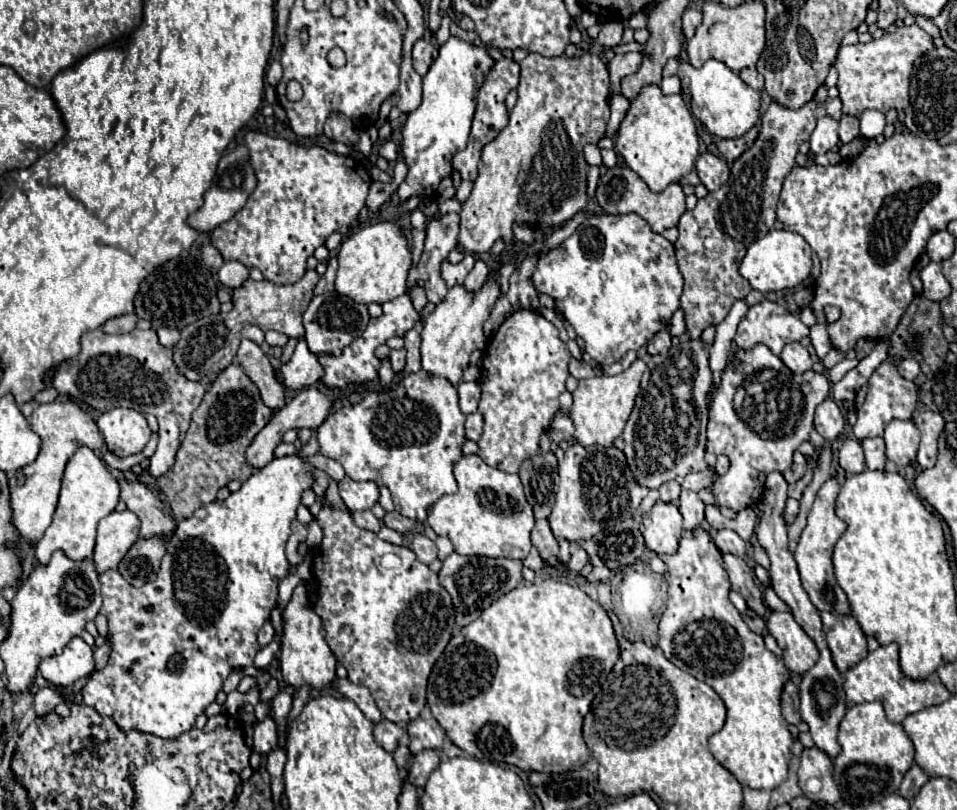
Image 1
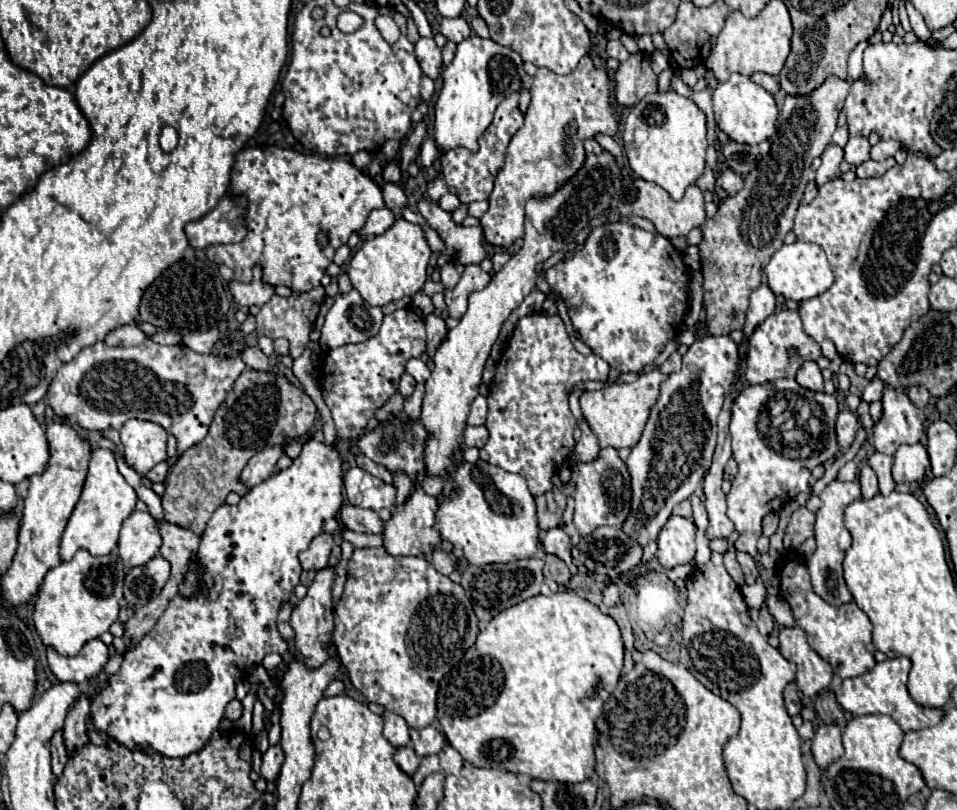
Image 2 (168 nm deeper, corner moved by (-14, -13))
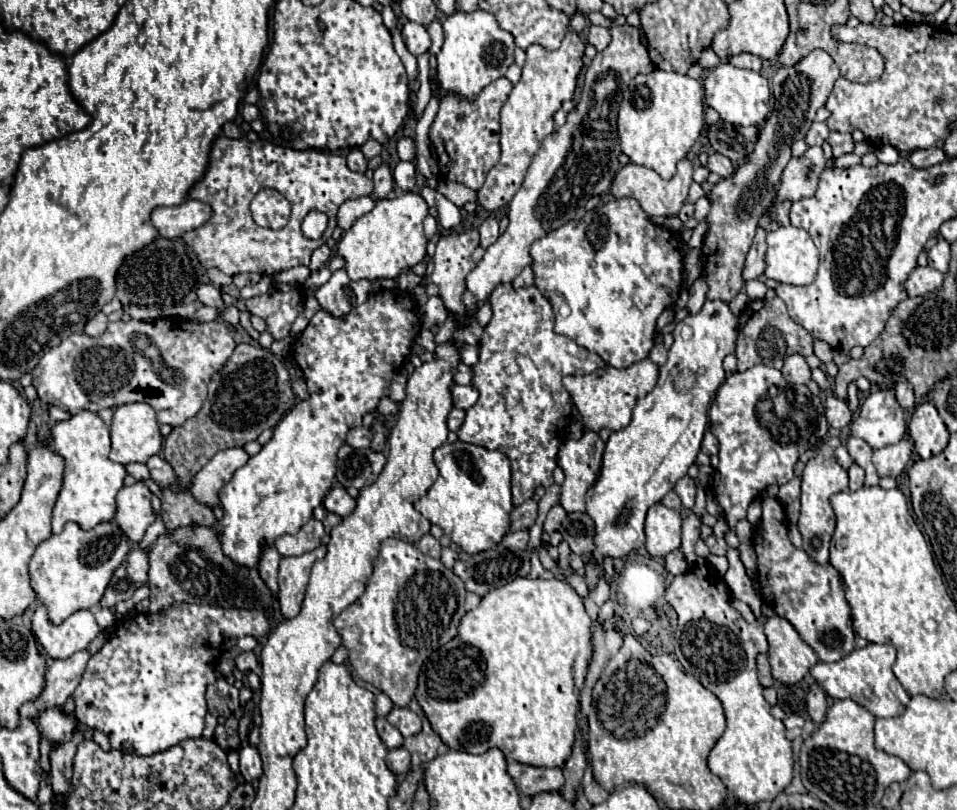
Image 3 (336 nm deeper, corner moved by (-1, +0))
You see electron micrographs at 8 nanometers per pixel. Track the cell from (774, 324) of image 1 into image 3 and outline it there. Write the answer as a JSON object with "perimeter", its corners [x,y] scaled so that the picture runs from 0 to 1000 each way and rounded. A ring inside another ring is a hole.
{"perimeter":[[[811,365],[807,370],[786,370],[775,383],[773,400],[771,400],[771,427],[769,427],[771,457],[775,459],[790,449],[800,449],[800,452],[815,457],[819,444],[828,437],[846,440],[848,425],[851,425],[848,412],[825,393],[817,368]]]}

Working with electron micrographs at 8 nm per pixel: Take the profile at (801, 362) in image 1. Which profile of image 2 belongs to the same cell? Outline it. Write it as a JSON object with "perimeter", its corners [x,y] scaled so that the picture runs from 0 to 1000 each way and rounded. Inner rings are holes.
{"perimeter":[[[843,446],[835,453],[833,458],[833,473],[841,480],[847,483],[858,483],[860,480],[860,465],[858,465],[858,456],[852,446]]]}

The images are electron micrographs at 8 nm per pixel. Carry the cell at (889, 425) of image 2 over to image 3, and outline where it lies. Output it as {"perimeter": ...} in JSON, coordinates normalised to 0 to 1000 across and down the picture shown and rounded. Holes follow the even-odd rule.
{"perimeter":[[[911,481],[901,496],[897,516],[888,523],[888,533],[905,543],[913,556],[940,546],[947,536],[947,521],[945,506],[934,491],[934,481]]]}

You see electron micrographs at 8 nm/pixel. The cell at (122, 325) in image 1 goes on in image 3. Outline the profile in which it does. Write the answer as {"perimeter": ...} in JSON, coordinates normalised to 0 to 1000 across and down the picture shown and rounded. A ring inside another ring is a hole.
{"perimeter":[[[102,385],[90,402],[88,402],[88,412],[92,412],[92,415],[96,415],[96,417],[100,417],[100,415],[104,415],[109,407],[111,407],[111,390],[107,388],[107,385]]]}

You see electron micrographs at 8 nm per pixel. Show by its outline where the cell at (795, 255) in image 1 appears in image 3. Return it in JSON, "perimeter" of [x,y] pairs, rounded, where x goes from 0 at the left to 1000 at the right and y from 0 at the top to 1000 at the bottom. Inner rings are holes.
{"perimeter":[[[815,279],[813,284],[803,286],[803,309],[800,309],[800,333],[798,338],[817,351],[842,353],[851,348],[855,333],[855,306],[851,304],[846,289],[832,279]]]}

